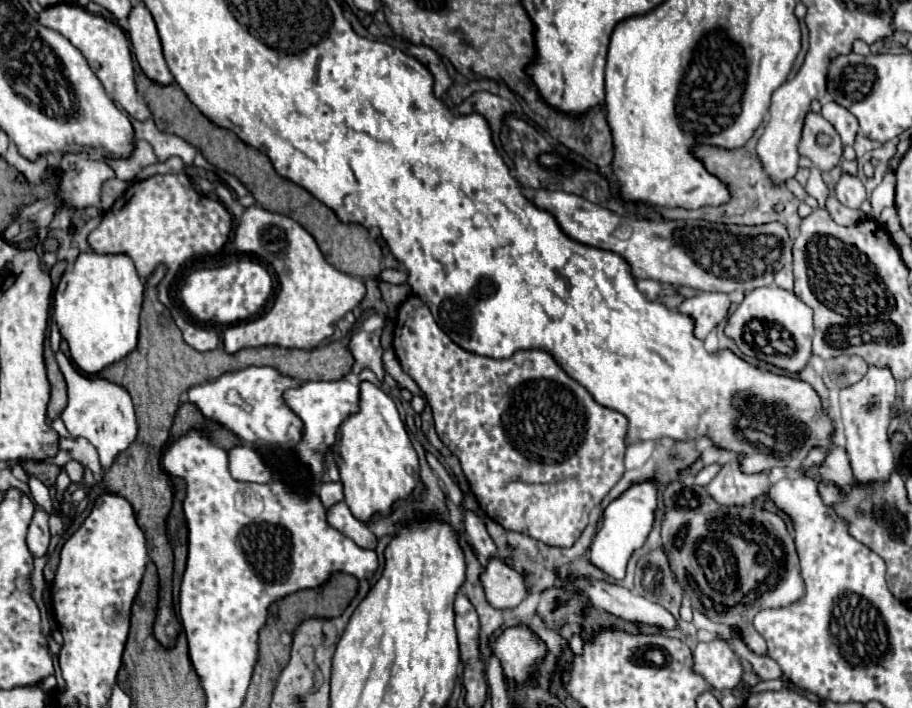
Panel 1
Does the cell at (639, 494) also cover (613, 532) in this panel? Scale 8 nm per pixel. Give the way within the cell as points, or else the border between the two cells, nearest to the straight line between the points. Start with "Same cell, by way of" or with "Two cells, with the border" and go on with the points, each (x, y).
Same cell, by way of (625, 500)

